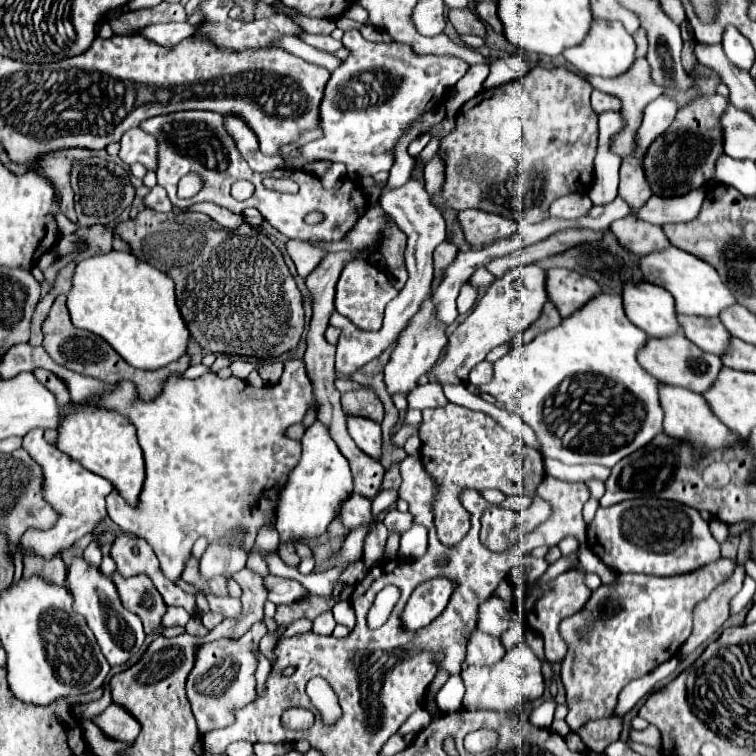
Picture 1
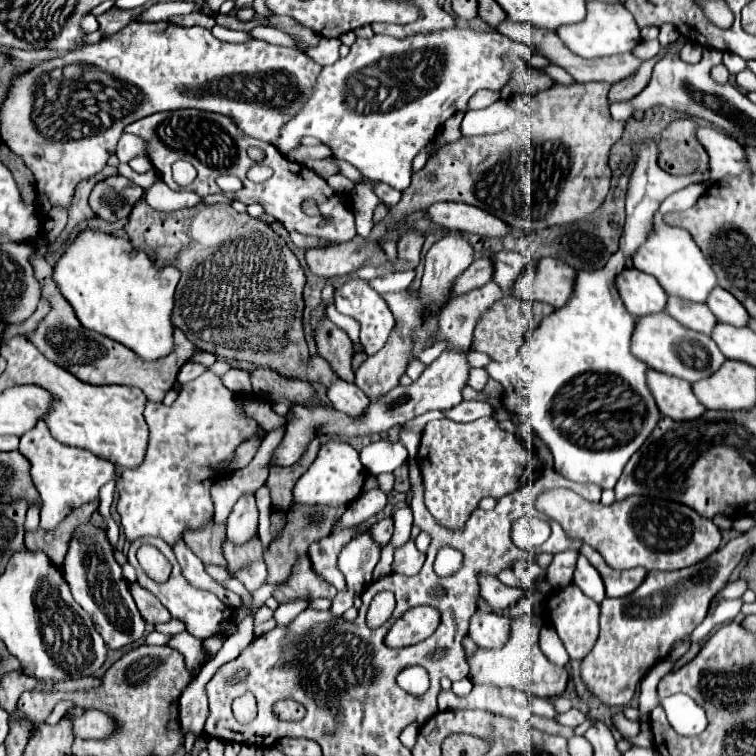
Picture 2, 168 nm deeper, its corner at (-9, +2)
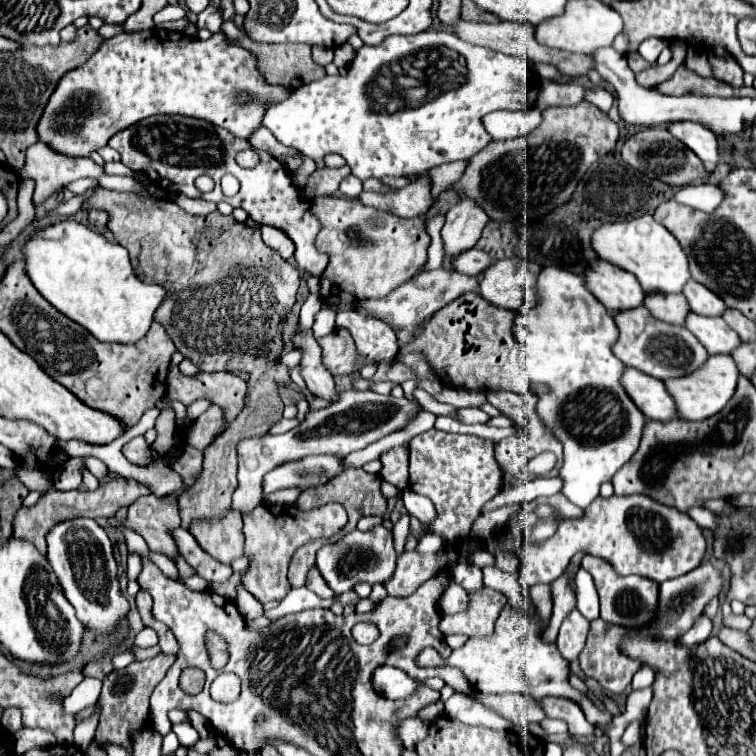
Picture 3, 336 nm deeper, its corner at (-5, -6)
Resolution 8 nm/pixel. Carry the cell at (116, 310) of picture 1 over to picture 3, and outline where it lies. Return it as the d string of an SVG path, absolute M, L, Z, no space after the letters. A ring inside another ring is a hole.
M59 220L51 226L43 226L23 244L21 250L25 256L25 274L41 296L101 342L137 342L149 330L153 314L165 298L163 286L145 284L135 276L129 252L123 246L109 242L103 234L97 234L89 226L75 220Z

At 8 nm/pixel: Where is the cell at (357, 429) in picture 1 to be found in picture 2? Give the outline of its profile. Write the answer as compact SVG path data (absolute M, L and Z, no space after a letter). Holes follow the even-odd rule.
M339 380L327 388L327 398L339 412L361 420L369 408L369 398L351 382Z

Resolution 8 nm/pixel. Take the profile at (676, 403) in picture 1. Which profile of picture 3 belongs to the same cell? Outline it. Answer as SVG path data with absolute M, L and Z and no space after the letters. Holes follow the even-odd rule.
M625 368L621 376L621 386L625 388L633 404L643 412L645 418L653 418L659 422L679 418L673 398L669 396L669 392L665 392L661 380L647 376L639 370Z

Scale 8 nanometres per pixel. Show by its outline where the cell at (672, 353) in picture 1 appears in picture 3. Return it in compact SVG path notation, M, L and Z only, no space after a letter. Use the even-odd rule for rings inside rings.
M645 306L615 312L613 320L619 330L619 338L613 344L613 354L617 354L617 358L625 366L637 368L653 378L667 380L667 378L687 376L689 372L697 370L709 356L701 346L701 342L685 326L661 322L653 318Z

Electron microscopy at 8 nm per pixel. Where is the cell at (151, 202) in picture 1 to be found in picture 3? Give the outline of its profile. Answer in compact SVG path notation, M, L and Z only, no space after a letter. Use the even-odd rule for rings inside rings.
M37 142L37 144L33 144L33 146L29 146L27 148L27 160L25 160L25 166L21 168L21 170L17 170L19 172L19 176L21 178L31 178L31 180L35 180L35 194L33 194L33 202L35 204L39 204L39 202L43 202L47 196L51 196L57 188L61 188L61 186L67 186L69 182L73 182L73 180L79 180L79 178L95 178L97 182L99 182L99 186L103 186L103 188L109 188L109 190L119 190L119 192L149 192L151 196L155 196L155 198L159 198L161 196L161 190L157 188L157 186L149 186L149 188L143 188L141 184L137 184L133 178L129 178L129 176L109 176L109 174L105 174L105 170L103 170L103 166L99 166L99 164L95 164L89 156L83 156L83 158L71 158L71 156L63 156L63 154L59 154L57 150L53 150L53 148L49 148L49 144L45 144L45 142Z

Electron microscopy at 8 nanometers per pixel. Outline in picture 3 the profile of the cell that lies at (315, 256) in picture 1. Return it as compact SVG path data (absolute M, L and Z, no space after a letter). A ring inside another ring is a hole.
M335 196L315 198L311 202L311 212L322 224L315 245L329 256L329 264L321 276L321 286L319 286L319 294L327 304L355 302L355 298L357 300L385 298L393 288L415 276L427 264L427 248L431 238L425 232L425 216L399 218L389 212L365 208L363 204L357 204L357 200L345 200Z

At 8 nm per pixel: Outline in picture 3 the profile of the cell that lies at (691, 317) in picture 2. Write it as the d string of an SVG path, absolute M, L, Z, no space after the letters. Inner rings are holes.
M651 292L645 296L643 306L659 320L671 324L685 324L685 316L689 314L689 304L683 294L663 294Z

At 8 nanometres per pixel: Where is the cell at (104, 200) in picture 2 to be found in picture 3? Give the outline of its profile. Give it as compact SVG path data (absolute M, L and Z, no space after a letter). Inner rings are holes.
M91 210L89 212L89 226L93 226L95 230L103 230L107 226L107 214L101 210Z

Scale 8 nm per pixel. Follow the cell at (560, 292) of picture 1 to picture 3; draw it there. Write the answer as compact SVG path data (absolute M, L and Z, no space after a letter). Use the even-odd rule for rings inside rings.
M513 257L497 260L489 268L485 268L481 276L477 276L479 294L499 308L519 310L519 306L525 302L527 290L527 302L533 306L537 304L535 296L537 272L539 272L537 263L528 259Z

